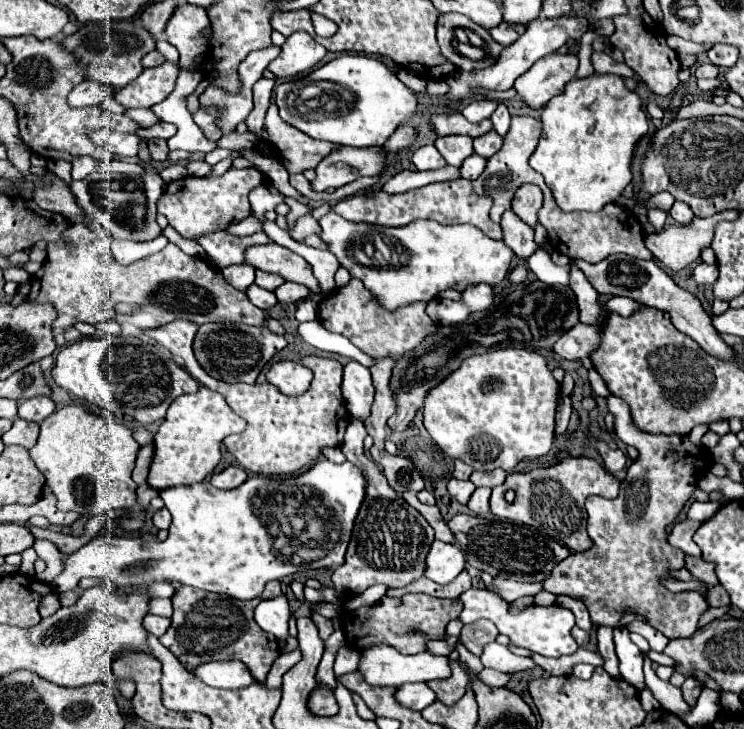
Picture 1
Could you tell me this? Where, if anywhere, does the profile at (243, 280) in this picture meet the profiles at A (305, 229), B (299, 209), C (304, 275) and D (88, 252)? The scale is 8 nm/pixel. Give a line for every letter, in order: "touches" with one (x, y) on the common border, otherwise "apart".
A: apart
B: apart
C: touches (250, 264)
D: touches (229, 284)

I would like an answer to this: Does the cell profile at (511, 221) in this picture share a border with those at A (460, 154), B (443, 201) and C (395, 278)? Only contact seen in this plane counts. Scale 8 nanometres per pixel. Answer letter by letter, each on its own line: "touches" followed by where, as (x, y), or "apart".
A: apart
B: touches (502, 231)
C: touches (508, 247)

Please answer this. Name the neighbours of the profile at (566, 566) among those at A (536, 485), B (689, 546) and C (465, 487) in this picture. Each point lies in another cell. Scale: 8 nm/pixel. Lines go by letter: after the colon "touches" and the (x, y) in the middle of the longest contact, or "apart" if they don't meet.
A: touches (601, 497)
B: touches (675, 547)
C: apart

